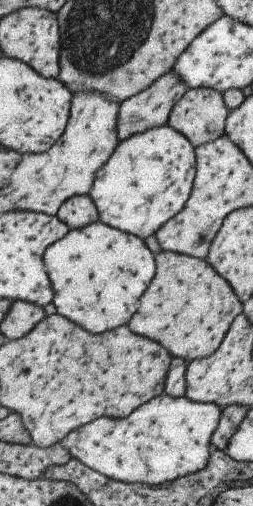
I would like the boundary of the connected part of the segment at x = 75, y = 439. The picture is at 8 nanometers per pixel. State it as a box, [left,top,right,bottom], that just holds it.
[60,395,222,485]

